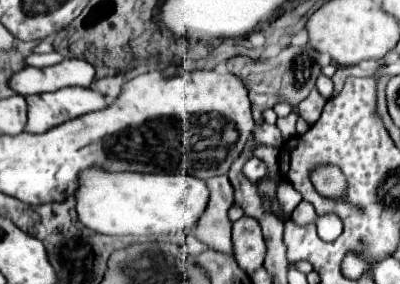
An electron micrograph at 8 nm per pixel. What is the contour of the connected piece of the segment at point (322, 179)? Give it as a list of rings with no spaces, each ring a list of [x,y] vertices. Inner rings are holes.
[[[318,165],[310,171],[310,183],[324,199],[346,199],[346,177],[334,165]]]

